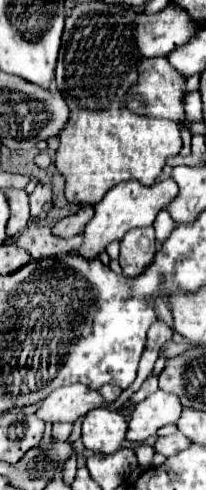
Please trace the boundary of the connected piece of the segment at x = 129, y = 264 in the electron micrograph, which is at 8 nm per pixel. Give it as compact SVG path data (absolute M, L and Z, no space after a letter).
M153 226L129 230L121 240L121 254L119 254L123 274L127 276L141 274L151 264L155 250L157 250L157 240Z

